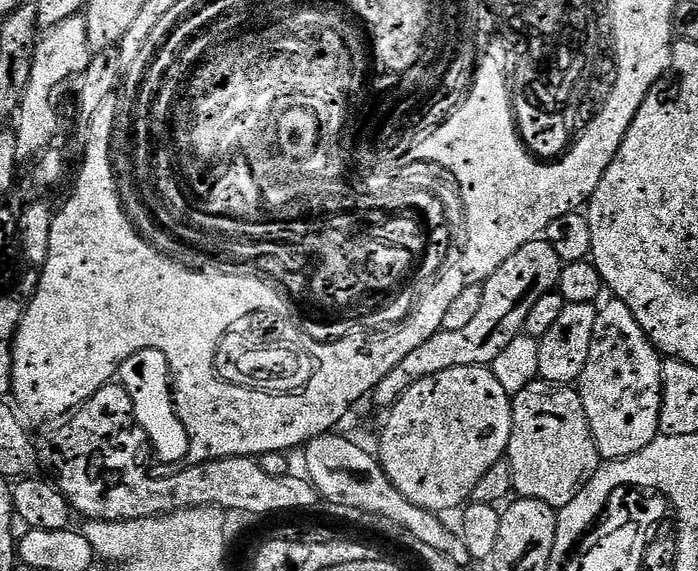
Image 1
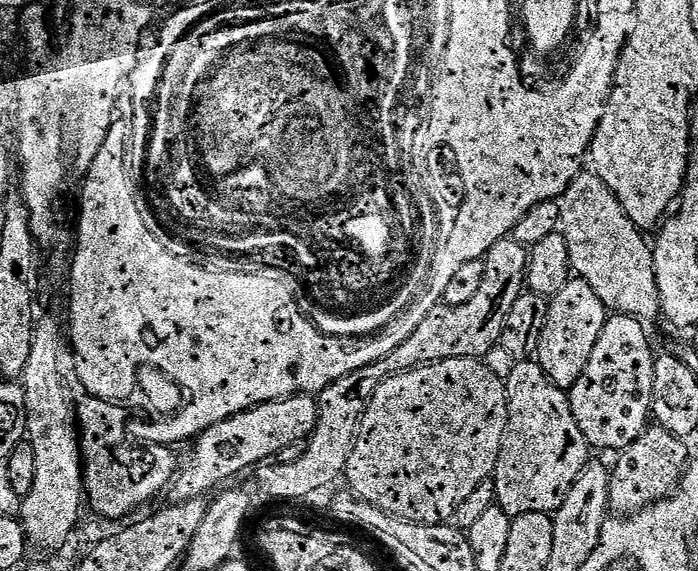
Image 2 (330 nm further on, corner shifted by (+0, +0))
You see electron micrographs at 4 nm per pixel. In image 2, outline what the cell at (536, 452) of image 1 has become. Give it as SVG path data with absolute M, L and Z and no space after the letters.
M535 359L519 361L506 387L508 430L494 473L496 504L513 518L531 512L554 514L588 465L589 442L574 422L568 392L558 387Z

